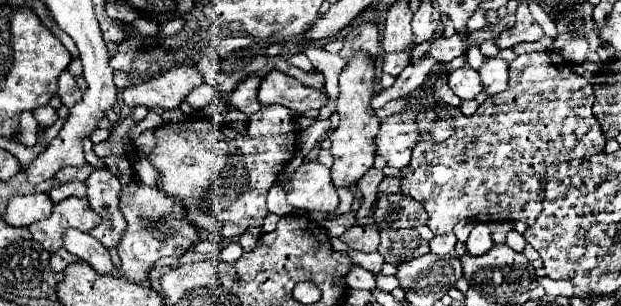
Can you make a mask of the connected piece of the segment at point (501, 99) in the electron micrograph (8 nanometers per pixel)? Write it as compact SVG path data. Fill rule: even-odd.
M530 52L520 54L510 64L510 84L506 92L488 96L476 114L464 116L460 108L434 106L432 110L422 110L418 114L420 140L414 146L414 154L408 166L400 172L400 190L414 200L418 200L426 212L430 214L430 230L434 234L452 232L458 220L474 220L480 214L490 216L494 222L514 222L522 220L526 226L532 226L542 212L542 194L546 180L554 176L558 164L592 156L604 150L604 134L602 126L598 126L598 118L592 114L594 106L594 90L586 78L578 76L568 62L556 52ZM446 110L450 112L450 122L454 122L456 130L446 142L434 142L430 130L434 122L438 122L438 114Z

